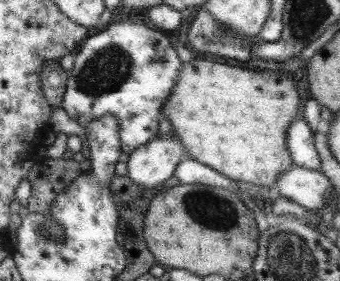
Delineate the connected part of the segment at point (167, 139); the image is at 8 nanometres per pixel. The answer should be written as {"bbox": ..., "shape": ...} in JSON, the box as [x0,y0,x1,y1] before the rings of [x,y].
{"bbox":[126,133,185,189],"shape":[[[173,133],[157,135],[126,155],[126,177],[144,189],[158,187],[170,179],[185,155],[182,143],[172,135]]]}

